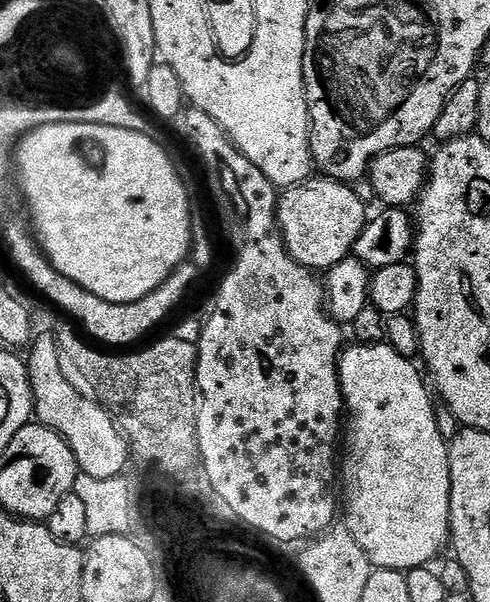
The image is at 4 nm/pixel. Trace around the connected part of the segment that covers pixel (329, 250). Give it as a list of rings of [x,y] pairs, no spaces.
[[[313,176],[301,186],[287,187],[279,195],[276,203],[276,223],[280,226],[280,234],[284,238],[290,256],[299,266],[313,272],[326,272],[334,268],[342,259],[352,254],[358,236],[362,236],[362,228],[368,223],[370,211],[364,207],[364,202],[355,194],[351,185],[335,182],[333,178]]]

